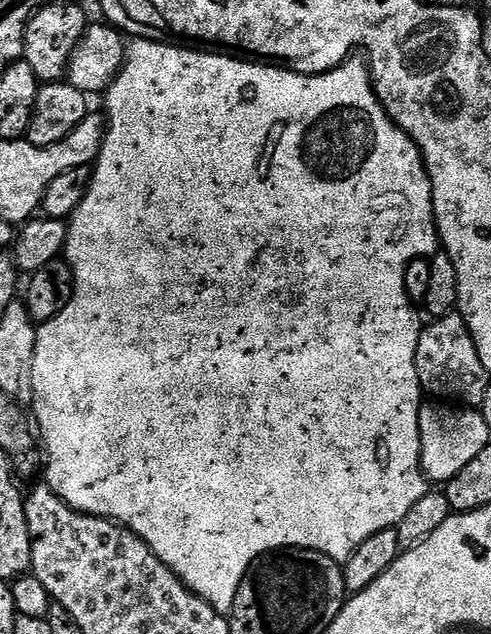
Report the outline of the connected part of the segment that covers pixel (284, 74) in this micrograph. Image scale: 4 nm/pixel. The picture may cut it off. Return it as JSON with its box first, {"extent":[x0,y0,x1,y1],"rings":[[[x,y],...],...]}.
{"extent":[30,38,438,617],"rings":[[[137,38],[133,43],[136,44],[133,47],[131,44],[127,48],[123,69],[103,96],[103,110],[106,112],[104,144],[92,167],[92,180],[86,197],[82,197],[78,209],[68,223],[68,240],[64,246],[63,258],[72,267],[72,296],[66,309],[62,309],[62,313],[58,313],[58,317],[54,317],[50,322],[39,324],[36,332],[34,385],[30,411],[38,428],[38,439],[46,456],[46,467],[48,463],[47,486],[75,511],[81,511],[84,515],[96,515],[100,519],[110,519],[122,527],[129,527],[138,537],[142,537],[142,541],[146,541],[146,545],[150,545],[153,553],[199,599],[210,604],[219,615],[227,617],[234,609],[234,597],[238,597],[242,581],[261,555],[281,549],[306,547],[309,551],[328,555],[335,563],[343,565],[352,556],[354,549],[362,545],[362,541],[374,537],[374,533],[382,533],[382,529],[395,527],[430,490],[430,480],[420,459],[422,441],[418,429],[422,392],[418,381],[416,354],[418,337],[422,330],[421,312],[406,293],[404,274],[410,261],[431,257],[438,250],[432,186],[418,145],[388,116],[388,110],[380,104],[369,64],[363,58],[360,60],[356,59],[357,57],[349,57],[325,75],[299,75],[297,71],[287,70],[280,65],[265,65],[263,62],[249,61],[232,53],[211,55],[208,52],[211,50],[208,49],[193,49],[188,45],[173,45],[171,42],[158,43],[154,39]]]}

